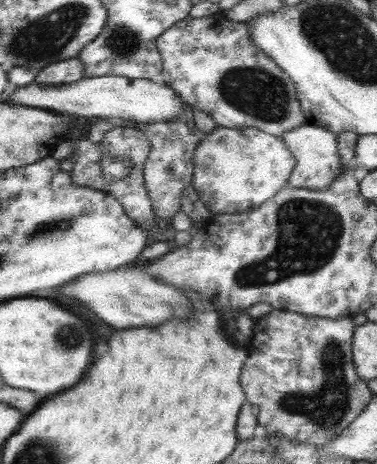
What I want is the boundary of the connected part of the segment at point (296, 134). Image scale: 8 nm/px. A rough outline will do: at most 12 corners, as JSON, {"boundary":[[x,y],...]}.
{"boundary":[[302,125],[280,136],[296,160],[295,189],[326,190],[340,175],[334,133]]}

